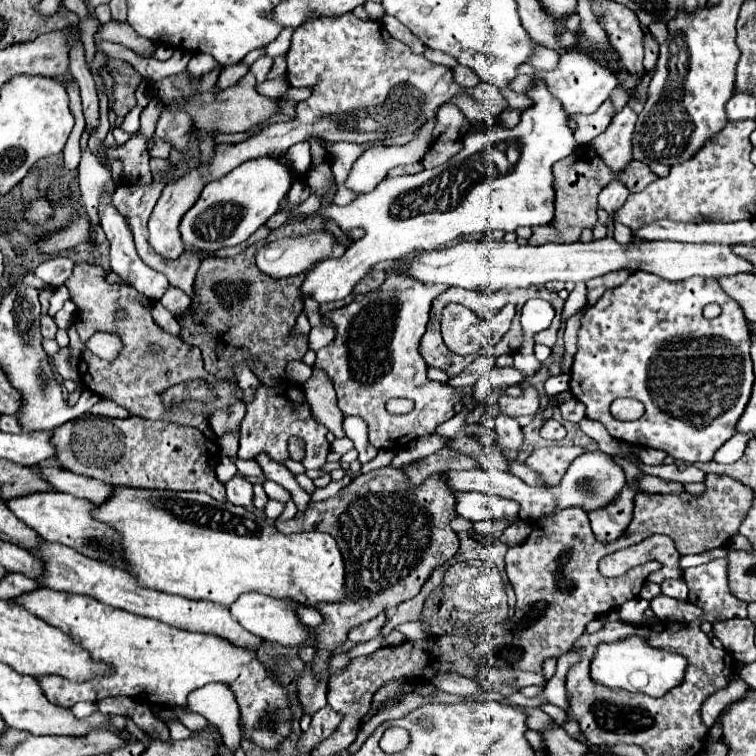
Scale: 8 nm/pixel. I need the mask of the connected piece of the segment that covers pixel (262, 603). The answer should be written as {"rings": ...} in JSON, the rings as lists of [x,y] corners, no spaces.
{"rings":[[[242,593],[232,605],[230,605],[230,613],[232,617],[250,633],[264,637],[266,641],[276,641],[284,647],[296,647],[302,645],[302,641],[308,639],[308,631],[304,625],[300,625],[300,621],[294,615],[294,609],[290,605],[286,605],[282,599],[274,599],[274,597],[266,597],[262,593]]]}

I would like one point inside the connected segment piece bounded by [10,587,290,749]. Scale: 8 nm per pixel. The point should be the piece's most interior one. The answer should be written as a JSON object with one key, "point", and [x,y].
{"point":[149,659]}

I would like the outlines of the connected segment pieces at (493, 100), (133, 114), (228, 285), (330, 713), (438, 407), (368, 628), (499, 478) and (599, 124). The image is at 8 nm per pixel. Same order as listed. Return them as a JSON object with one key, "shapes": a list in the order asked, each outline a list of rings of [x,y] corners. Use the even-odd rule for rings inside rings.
{"shapes":[[[[352,13],[330,19],[312,19],[300,25],[292,35],[292,45],[286,57],[288,83],[292,87],[312,87],[312,95],[298,103],[296,119],[288,123],[270,123],[244,143],[218,145],[208,167],[198,167],[184,179],[164,187],[148,221],[148,243],[158,255],[176,259],[184,253],[184,243],[178,231],[184,213],[196,203],[206,183],[224,177],[244,161],[264,155],[282,157],[288,147],[310,137],[320,137],[326,143],[366,143],[414,133],[434,117],[440,105],[462,93],[482,101],[490,115],[500,115],[506,109],[506,101],[496,87],[488,83],[480,83],[472,89],[460,87],[454,81],[452,69],[430,63],[422,55],[412,53],[410,47],[394,39],[380,21],[362,21]]],[[[134,107],[126,117],[124,117],[124,121],[122,121],[122,125],[120,125],[120,129],[122,131],[126,131],[126,133],[136,133],[138,131],[138,127],[140,127],[140,113],[142,113],[142,109],[138,109],[138,107]]],[[[312,215],[306,219],[280,225],[268,235],[266,241],[252,245],[234,257],[202,259],[194,283],[194,291],[200,299],[200,305],[196,309],[190,307],[190,317],[186,317],[186,321],[180,321],[182,325],[180,337],[184,343],[192,343],[200,347],[202,359],[210,373],[226,379],[234,379],[232,365],[236,361],[246,363],[252,357],[258,363],[252,363],[250,367],[260,377],[261,384],[274,385],[286,377],[284,367],[288,361],[302,359],[306,355],[308,337],[296,337],[296,339],[290,337],[296,317],[304,307],[298,293],[304,275],[288,277],[282,281],[266,277],[264,273],[258,273],[258,267],[254,265],[254,253],[258,247],[274,239],[288,237],[288,235],[306,235],[322,227],[324,221],[318,215]]],[[[330,705],[322,707],[320,711],[316,711],[312,715],[312,723],[310,723],[310,729],[302,735],[300,743],[298,743],[298,749],[302,753],[310,753],[314,745],[318,745],[320,741],[324,741],[326,737],[330,737],[334,733],[334,729],[338,727],[340,723],[340,713],[336,713],[334,709],[330,709]]],[[[386,277],[384,285],[382,285],[378,291],[372,291],[372,293],[366,293],[366,295],[358,295],[352,303],[340,307],[340,309],[334,309],[334,311],[324,313],[324,317],[334,325],[334,329],[336,329],[336,337],[334,337],[334,341],[332,341],[330,345],[318,349],[318,353],[316,353],[316,367],[324,369],[324,371],[328,373],[328,377],[330,377],[334,389],[336,389],[338,409],[342,411],[342,415],[344,415],[344,417],[358,415],[358,417],[362,417],[362,419],[368,423],[368,441],[370,441],[370,445],[374,445],[376,449],[396,449],[396,447],[404,447],[408,441],[414,441],[414,439],[418,439],[418,437],[422,437],[422,435],[430,435],[430,433],[434,433],[436,425],[440,425],[440,423],[448,421],[450,417],[454,417],[454,405],[462,403],[462,399],[464,399],[466,395],[472,395],[472,387],[452,387],[452,385],[446,385],[446,383],[430,381],[430,379],[426,377],[426,361],[422,361],[422,355],[420,355],[420,351],[418,351],[418,347],[420,347],[420,339],[422,339],[424,329],[426,329],[426,323],[428,323],[430,303],[432,303],[434,297],[436,297],[438,293],[442,293],[444,289],[448,289],[448,287],[444,287],[444,285],[422,285],[422,283],[418,283],[418,281],[410,281],[410,277]],[[392,397],[412,399],[412,401],[416,403],[414,411],[408,413],[408,415],[400,415],[400,417],[390,415],[390,413],[384,409],[384,403],[386,403],[388,399],[392,399]]],[[[380,613],[380,615],[376,615],[372,621],[366,621],[364,625],[354,627],[354,629],[348,633],[348,639],[350,639],[352,643],[370,641],[370,639],[374,639],[374,637],[380,635],[380,629],[382,629],[384,621],[386,621],[386,613]]],[[[594,451],[594,453],[582,453],[580,457],[576,457],[568,471],[564,473],[562,481],[554,487],[530,487],[526,485],[522,479],[518,479],[516,475],[510,475],[506,471],[488,471],[488,469],[470,469],[470,471],[448,471],[446,479],[450,481],[450,487],[454,491],[478,491],[478,493],[486,493],[486,495],[500,495],[506,499],[512,499],[520,505],[520,519],[522,521],[540,521],[546,519],[562,509],[570,509],[570,507],[580,507],[586,513],[596,511],[596,509],[604,509],[606,505],[610,505],[620,491],[626,485],[624,479],[624,471],[620,465],[614,463],[614,459],[602,451]]],[[[604,101],[594,113],[590,115],[570,115],[570,121],[576,123],[576,131],[574,137],[580,145],[590,143],[594,137],[598,137],[598,133],[604,133],[606,127],[610,125],[610,119],[614,115],[614,105],[612,101]]]]}

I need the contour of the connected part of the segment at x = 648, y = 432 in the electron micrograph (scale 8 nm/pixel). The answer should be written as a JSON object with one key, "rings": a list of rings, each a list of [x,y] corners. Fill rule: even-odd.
{"rings":[[[634,271],[626,283],[604,291],[604,295],[598,299],[596,305],[592,305],[586,315],[582,317],[582,329],[578,333],[578,351],[574,355],[574,365],[570,369],[570,393],[582,401],[586,405],[586,417],[600,421],[608,433],[614,439],[626,441],[634,447],[654,447],[654,449],[662,449],[666,451],[672,459],[678,461],[686,461],[686,463],[694,463],[694,461],[710,461],[714,451],[726,443],[732,435],[734,435],[734,425],[738,421],[738,417],[742,415],[742,409],[746,407],[746,401],[750,399],[750,389],[754,383],[754,373],[752,373],[752,359],[750,359],[750,331],[746,329],[746,319],[742,309],[738,309],[736,301],[730,301],[730,297],[726,297],[726,293],[720,289],[720,285],[712,279],[706,277],[690,277],[686,281],[666,281],[654,273],[646,273],[646,271]],[[708,303],[718,303],[722,307],[722,315],[716,319],[706,319],[702,315],[702,309]],[[618,397],[632,397],[638,399],[640,403],[644,403],[646,411],[640,419],[636,421],[618,421],[610,415],[610,405],[614,399]]]}

